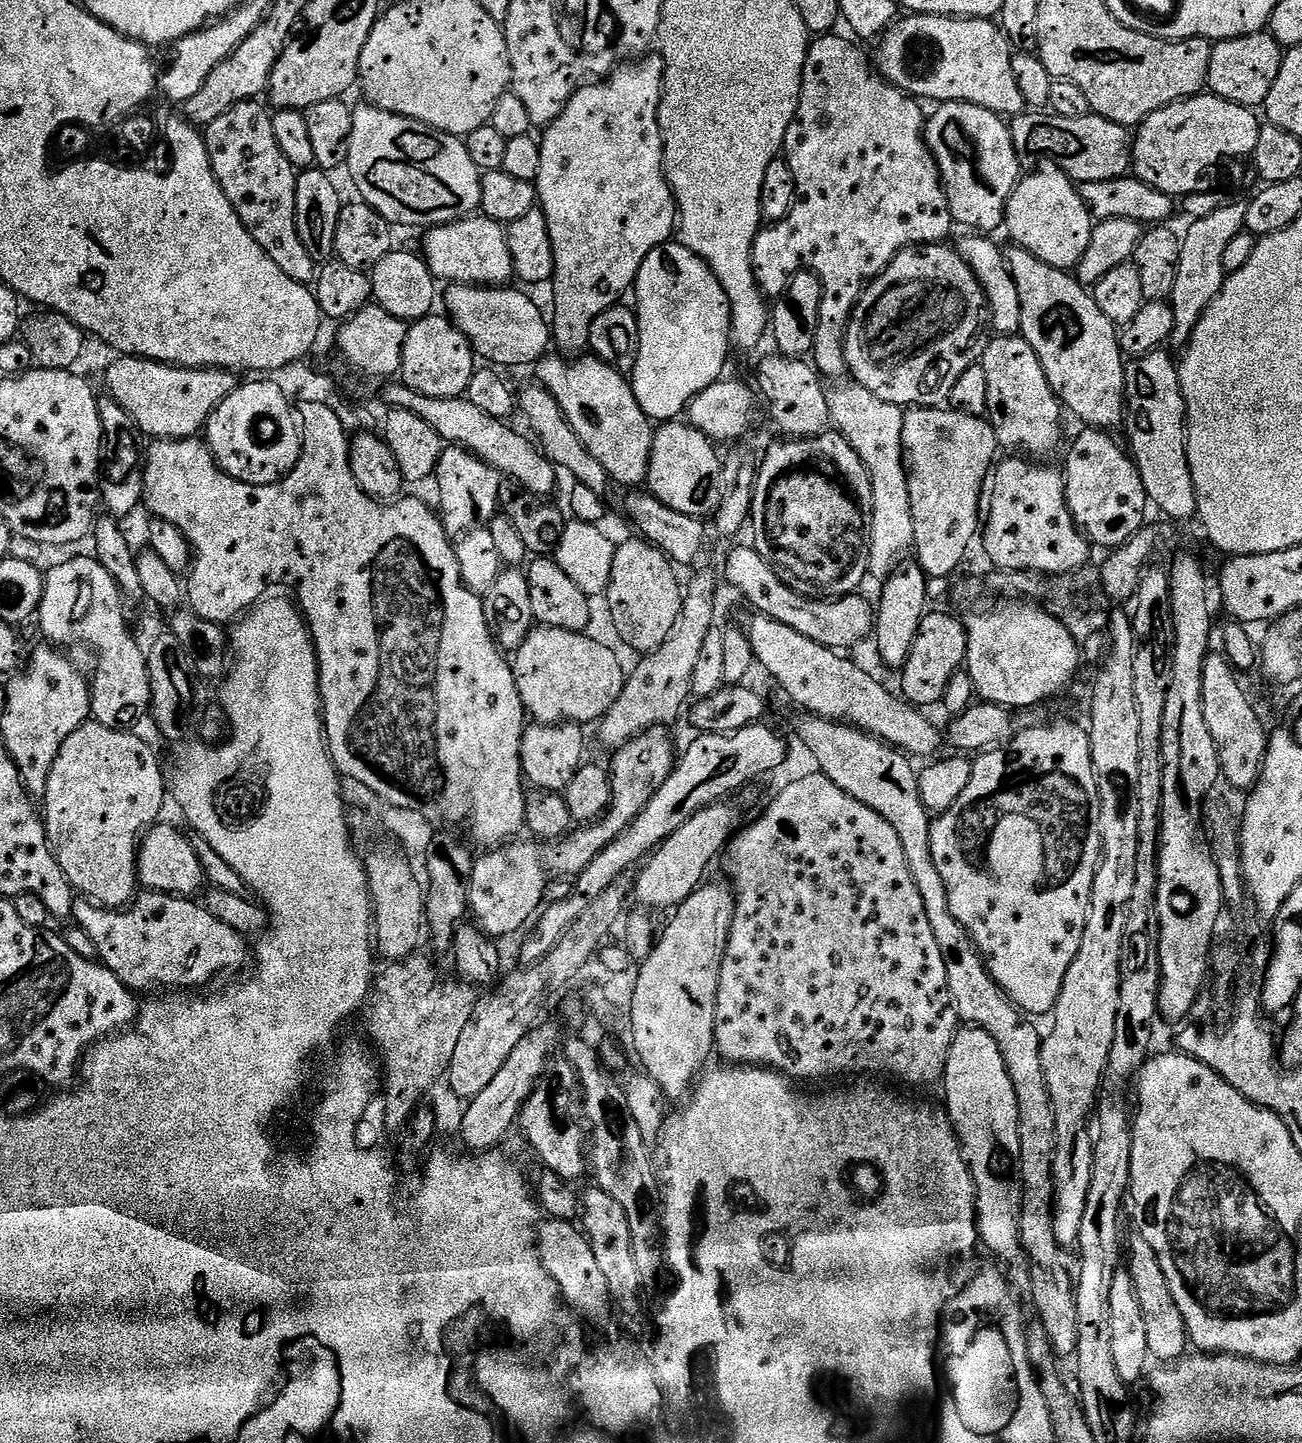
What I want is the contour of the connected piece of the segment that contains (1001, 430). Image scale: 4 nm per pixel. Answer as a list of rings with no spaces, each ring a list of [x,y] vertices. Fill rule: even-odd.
[[[1020,334],[997,335],[982,352],[982,363],[989,383],[987,419],[997,432],[1001,449],[1021,448],[1021,453],[1034,458],[1048,458],[1060,444],[1064,428],[1060,425],[1062,403],[1043,373],[1038,354]]]

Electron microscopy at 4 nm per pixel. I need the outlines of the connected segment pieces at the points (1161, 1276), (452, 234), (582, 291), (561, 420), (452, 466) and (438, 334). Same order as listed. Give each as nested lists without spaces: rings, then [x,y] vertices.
[[[1139,1234],[1133,1235],[1129,1244],[1127,1241],[1126,1271],[1134,1278],[1134,1290],[1138,1290],[1138,1303],[1146,1318],[1146,1335],[1152,1356],[1160,1359],[1160,1362],[1181,1359],[1190,1348],[1188,1327],[1182,1318],[1182,1310],[1178,1310],[1178,1302],[1174,1302],[1174,1294],[1170,1294],[1170,1282],[1166,1282],[1166,1270],[1162,1270],[1162,1262],[1158,1262],[1154,1246],[1150,1246],[1150,1242],[1146,1242],[1146,1238]]]
[[[483,214],[466,216],[462,220],[456,220],[452,224],[437,224],[423,233],[424,249],[422,255],[428,261],[428,268],[437,281],[452,280],[453,285],[474,284],[477,286],[504,286],[513,279],[512,259],[510,258],[510,246],[508,245],[508,233],[505,225],[491,220]]]
[[[648,54],[643,58],[637,58],[631,62],[625,62],[616,68],[614,71],[608,73],[606,78],[597,79],[595,82],[585,83],[583,86],[576,89],[576,93],[570,98],[570,102],[564,107],[564,112],[551,124],[543,129],[544,136],[540,140],[540,153],[542,154],[542,167],[538,170],[538,178],[534,181],[536,185],[536,195],[538,197],[538,207],[544,212],[546,218],[546,226],[550,230],[550,242],[554,246],[554,274],[550,281],[550,289],[552,288],[552,316],[550,312],[550,327],[552,329],[552,339],[555,347],[560,347],[559,351],[565,357],[576,358],[581,354],[589,351],[588,339],[590,338],[590,326],[594,322],[594,318],[598,318],[598,314],[602,314],[606,310],[617,307],[621,303],[620,300],[624,295],[629,295],[630,289],[636,283],[636,275],[642,266],[642,262],[646,262],[646,254],[650,254],[650,250],[654,250],[658,246],[669,243],[673,239],[674,233],[678,227],[678,209],[676,206],[676,197],[672,195],[672,188],[668,185],[668,179],[664,177],[664,139],[660,133],[660,100],[664,97],[664,58],[659,54]]]
[[[532,382],[532,385],[524,393],[519,393],[518,408],[521,413],[524,411],[524,416],[528,419],[529,426],[532,427],[531,435],[534,437],[535,443],[539,445],[544,455],[556,465],[557,469],[564,471],[565,468],[573,476],[571,479],[575,483],[590,486],[590,490],[594,490],[594,494],[602,497],[609,495],[608,491],[614,488],[613,481],[609,480],[602,462],[598,462],[598,458],[594,458],[594,454],[590,454],[590,450],[586,450],[586,446],[580,441],[578,434],[574,434],[574,426],[570,426],[566,414],[562,414],[562,406],[558,406],[554,394],[550,394],[543,384]]]
[[[448,446],[440,453],[434,481],[440,487],[440,508],[444,528],[449,537],[459,538],[470,530],[487,526],[500,508],[500,482],[502,474],[487,461],[459,446]]]
[[[447,315],[423,316],[409,327],[399,375],[403,383],[418,390],[418,394],[426,394],[430,398],[463,397],[477,367],[478,357],[472,350],[472,343],[458,331]]]

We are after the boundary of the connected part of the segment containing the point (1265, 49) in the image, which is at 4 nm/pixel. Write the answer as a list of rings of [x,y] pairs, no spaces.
[[[1267,31],[1213,43],[1207,87],[1223,100],[1244,108],[1259,109],[1270,94],[1270,86],[1274,86],[1274,78],[1278,78],[1283,61],[1281,44]]]

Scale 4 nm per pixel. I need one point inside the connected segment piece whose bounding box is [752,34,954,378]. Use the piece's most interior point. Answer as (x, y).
(867, 186)

